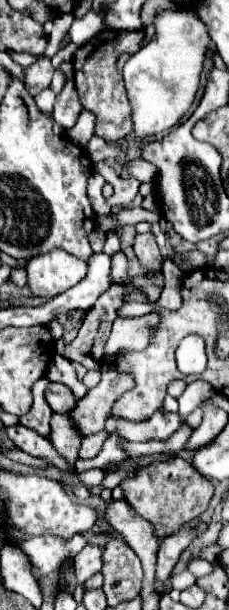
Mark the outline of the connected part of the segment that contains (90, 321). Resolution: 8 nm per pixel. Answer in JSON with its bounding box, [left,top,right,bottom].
[54,284,126,370]

